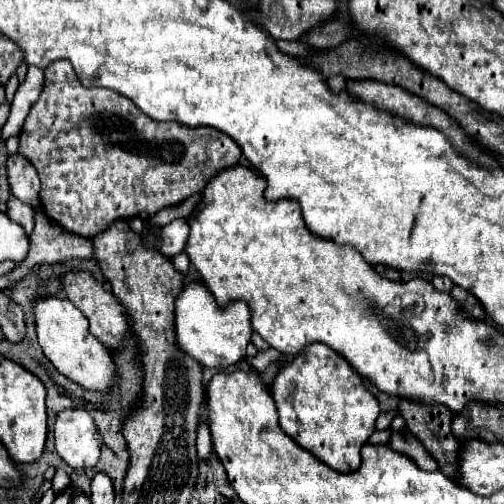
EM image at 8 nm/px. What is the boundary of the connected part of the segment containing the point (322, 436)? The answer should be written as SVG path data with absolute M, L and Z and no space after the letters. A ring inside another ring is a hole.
M323 343L307 349L283 367L271 387L281 429L331 469L353 473L361 465L361 447L375 431L379 403L343 355Z

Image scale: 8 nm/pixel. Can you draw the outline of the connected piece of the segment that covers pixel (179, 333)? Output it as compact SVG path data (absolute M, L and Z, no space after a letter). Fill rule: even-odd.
M189 283L175 301L175 347L193 357L201 367L227 369L245 357L245 347L251 341L251 315L247 303L235 301L219 307L205 285Z

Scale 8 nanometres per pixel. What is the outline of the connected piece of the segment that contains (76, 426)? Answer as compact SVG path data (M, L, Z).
M65 409L53 425L55 449L59 457L73 469L89 469L97 465L101 441L95 437L95 423L87 409Z

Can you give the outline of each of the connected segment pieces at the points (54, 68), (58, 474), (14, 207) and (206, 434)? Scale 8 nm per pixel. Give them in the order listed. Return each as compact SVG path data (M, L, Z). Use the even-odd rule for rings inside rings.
M67 59L53 61L45 67L45 85L21 129L19 153L39 173L43 213L67 231L87 239L95 237L97 231L117 219L141 217L143 213L153 217L165 207L183 203L189 195L201 193L219 169L235 165L241 157L239 145L213 127L187 127L177 121L155 121L117 91L83 87Z
M57 469L57 471L55 471L55 477L53 477L53 481L51 481L51 489L55 491L55 495L59 495L61 491L65 491L69 485L71 485L69 475L67 475L65 471Z
M11 192L7 202L7 215L11 220L19 223L25 229L27 237L30 237L35 223L34 211L31 206L16 199Z
M200 416L197 428L196 448L198 457L207 463L213 454L213 446L206 418Z

